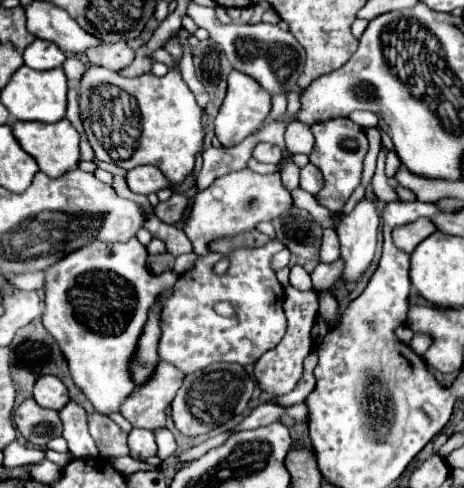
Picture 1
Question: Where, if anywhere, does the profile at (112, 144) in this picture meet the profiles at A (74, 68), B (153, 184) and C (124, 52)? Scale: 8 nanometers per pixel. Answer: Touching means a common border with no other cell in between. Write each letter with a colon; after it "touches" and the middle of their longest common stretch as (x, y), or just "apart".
A: touches (82, 74)
B: touches (153, 166)
C: touches (103, 67)

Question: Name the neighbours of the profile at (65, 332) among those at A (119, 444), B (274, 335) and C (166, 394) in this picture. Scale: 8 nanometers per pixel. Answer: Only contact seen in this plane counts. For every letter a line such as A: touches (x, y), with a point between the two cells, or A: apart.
A: touches (100, 412)
B: touches (168, 290)
C: touches (126, 398)

